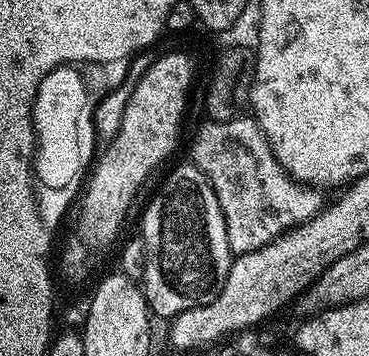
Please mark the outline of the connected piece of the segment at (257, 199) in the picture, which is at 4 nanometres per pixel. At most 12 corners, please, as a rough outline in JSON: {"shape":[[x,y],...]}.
{"shape":[[251,116],[204,121],[190,161],[215,189],[232,255],[324,205]]}

